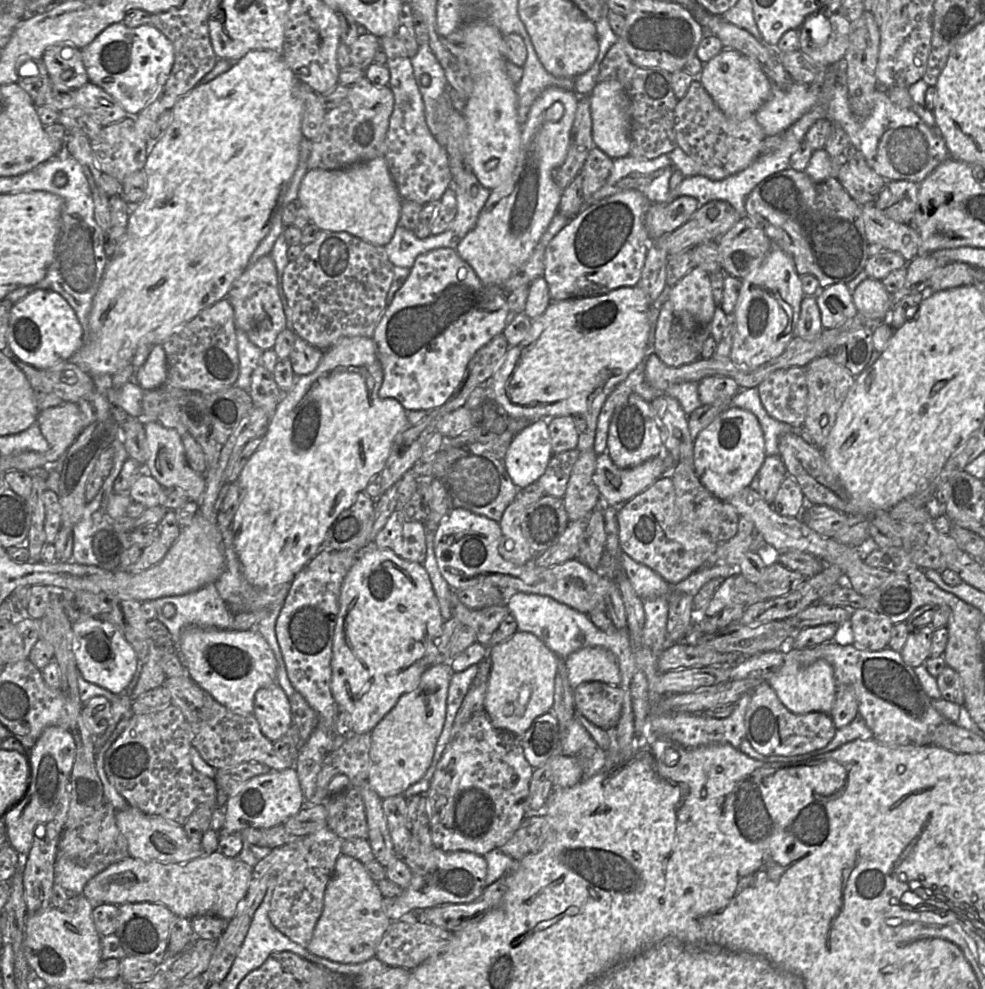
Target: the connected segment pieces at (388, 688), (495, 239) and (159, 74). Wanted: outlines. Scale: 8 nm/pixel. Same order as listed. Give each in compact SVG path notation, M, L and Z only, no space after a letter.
M376 546L361 553L341 586L331 659L331 692L339 709L350 719L351 733L371 733L402 695L416 689L422 674L434 666L444 622L423 564L404 560L392 550Z
M550 87L534 101L522 127L520 151L510 177L492 190L481 210L475 227L467 233L456 247L458 255L475 271L487 285L503 286L531 256L541 236L558 212L562 190L556 182L556 172L566 159L570 132L575 118L579 96L574 91Z
M123 22L112 24L81 52L89 82L116 99L127 116L136 116L157 99L169 79L175 59L171 41L150 24L135 28Z

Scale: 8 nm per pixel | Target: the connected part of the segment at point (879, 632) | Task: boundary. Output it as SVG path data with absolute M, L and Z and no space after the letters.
M856 609L851 612L855 647L866 651L888 648L893 623L887 617L868 609Z

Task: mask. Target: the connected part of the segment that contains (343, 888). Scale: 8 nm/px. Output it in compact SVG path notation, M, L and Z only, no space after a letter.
M342 853L326 887L323 911L306 949L314 955L343 964L363 963L373 958L391 923L382 908L383 898L364 864Z

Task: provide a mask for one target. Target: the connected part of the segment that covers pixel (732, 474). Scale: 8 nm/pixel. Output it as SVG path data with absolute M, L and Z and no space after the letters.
M740 408L720 413L694 441L694 471L701 484L723 501L750 486L765 457L765 439L757 417Z

